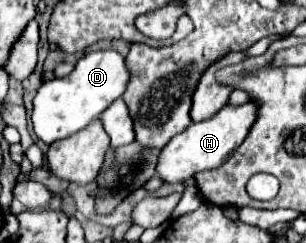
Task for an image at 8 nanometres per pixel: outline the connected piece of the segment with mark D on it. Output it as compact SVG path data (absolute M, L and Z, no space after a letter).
M99 50L89 52L79 58L75 70L65 78L53 78L43 82L33 98L33 132L45 144L53 144L57 140L69 138L75 132L89 126L93 120L101 116L101 112L113 104L121 94L123 86L127 86L127 66L125 58L115 50Z

